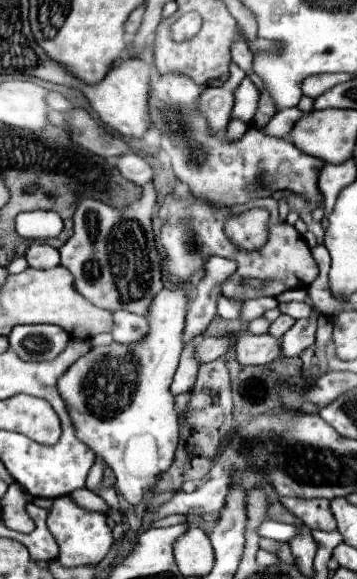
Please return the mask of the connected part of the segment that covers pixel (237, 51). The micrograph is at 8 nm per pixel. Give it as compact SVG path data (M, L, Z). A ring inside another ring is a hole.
M239 31L239 37L241 37L241 39L237 39L237 41L233 43L233 47L231 47L231 57L233 57L233 61L249 75L249 73L253 73L253 71L251 71L251 59L253 59L253 53L251 53L247 41L245 41L243 31Z

